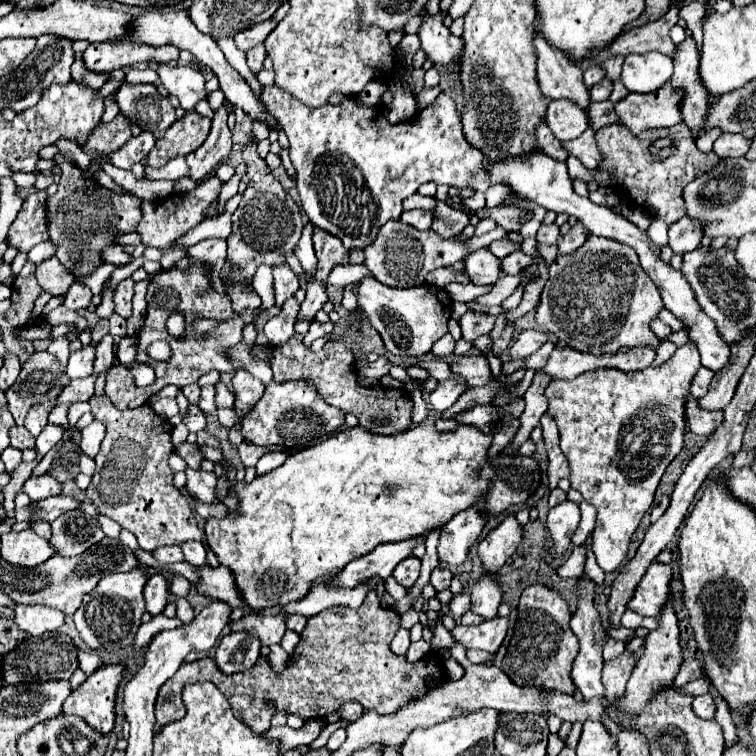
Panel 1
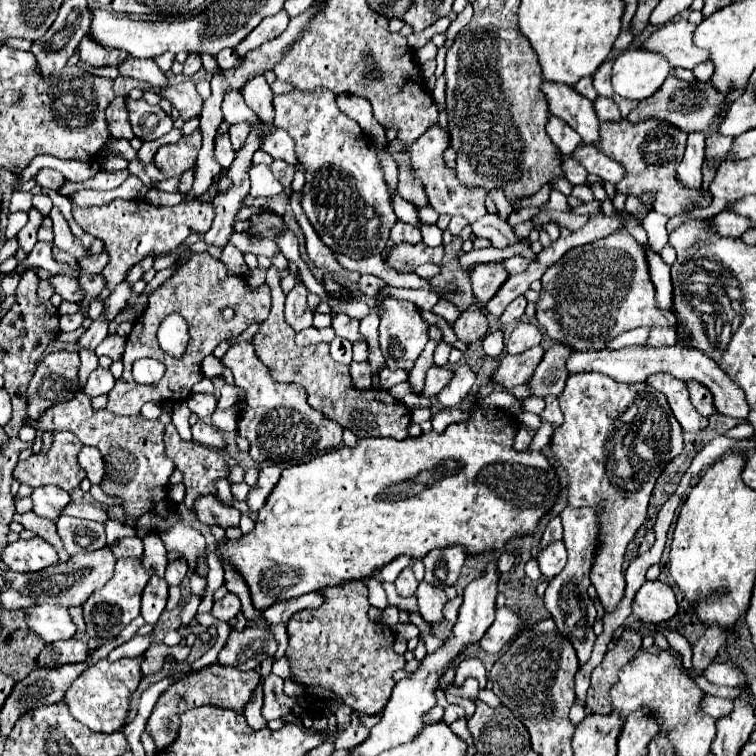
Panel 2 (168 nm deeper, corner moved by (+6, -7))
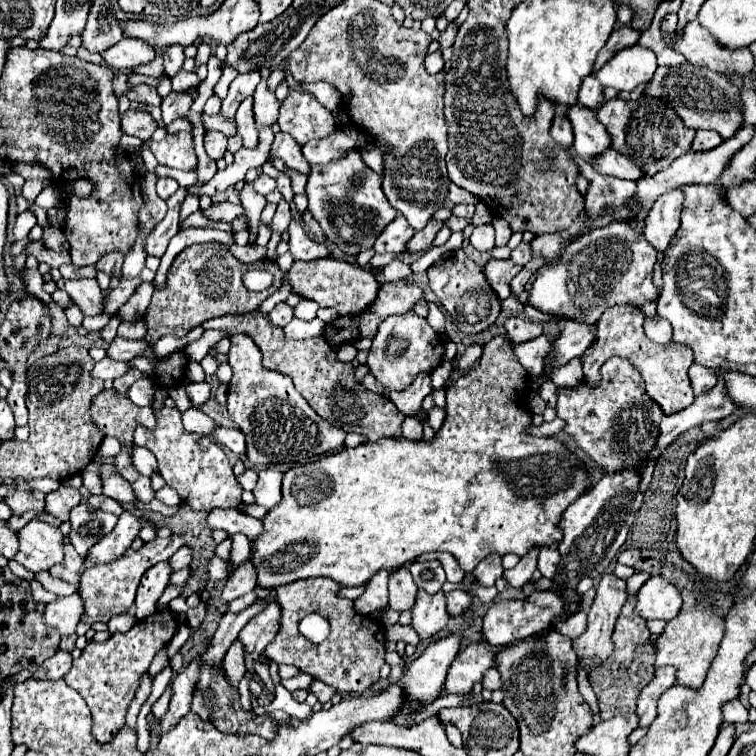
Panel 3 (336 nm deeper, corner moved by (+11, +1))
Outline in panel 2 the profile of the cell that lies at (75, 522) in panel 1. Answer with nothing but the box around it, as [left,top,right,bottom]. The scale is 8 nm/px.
[56,515,106,555]

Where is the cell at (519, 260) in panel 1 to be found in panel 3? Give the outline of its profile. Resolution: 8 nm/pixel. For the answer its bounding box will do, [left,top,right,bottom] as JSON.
[511,243,531,267]

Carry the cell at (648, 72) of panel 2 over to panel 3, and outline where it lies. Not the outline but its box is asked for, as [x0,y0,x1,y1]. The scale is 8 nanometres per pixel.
[595,45,655,91]

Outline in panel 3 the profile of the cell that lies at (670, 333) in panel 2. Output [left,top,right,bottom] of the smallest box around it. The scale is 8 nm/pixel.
[583,307,695,415]

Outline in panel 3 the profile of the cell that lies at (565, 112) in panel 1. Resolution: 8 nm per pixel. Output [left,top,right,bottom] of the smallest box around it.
[549,115,573,147]

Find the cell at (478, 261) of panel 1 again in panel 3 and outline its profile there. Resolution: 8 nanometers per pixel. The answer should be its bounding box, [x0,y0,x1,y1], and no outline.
[483,259,519,299]

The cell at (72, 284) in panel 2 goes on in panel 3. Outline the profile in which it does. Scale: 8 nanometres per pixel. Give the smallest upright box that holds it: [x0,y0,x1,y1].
[57,279,101,315]

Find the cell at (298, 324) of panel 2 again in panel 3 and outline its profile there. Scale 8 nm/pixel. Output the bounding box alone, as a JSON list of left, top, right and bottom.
[269,301,293,327]

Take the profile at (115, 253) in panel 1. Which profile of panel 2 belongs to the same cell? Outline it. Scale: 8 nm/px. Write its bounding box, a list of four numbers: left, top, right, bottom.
[50,207,86,259]

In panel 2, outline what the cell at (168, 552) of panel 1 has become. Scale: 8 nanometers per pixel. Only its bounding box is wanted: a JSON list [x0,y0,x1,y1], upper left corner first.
[166,559,188,585]

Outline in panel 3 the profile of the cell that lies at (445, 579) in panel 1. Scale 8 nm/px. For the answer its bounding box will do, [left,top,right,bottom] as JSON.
[411,591,447,639]

